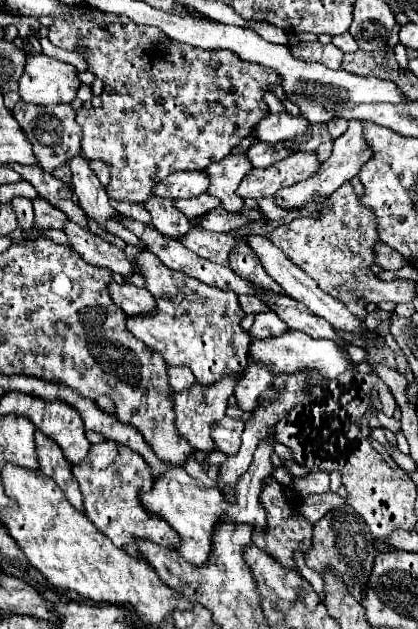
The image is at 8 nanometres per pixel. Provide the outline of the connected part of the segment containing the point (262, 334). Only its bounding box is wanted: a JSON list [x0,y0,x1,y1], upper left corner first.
[251,310,287,338]

